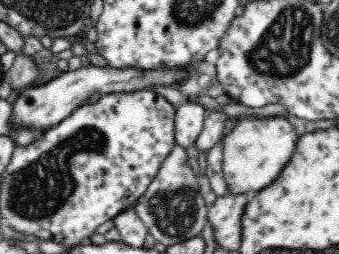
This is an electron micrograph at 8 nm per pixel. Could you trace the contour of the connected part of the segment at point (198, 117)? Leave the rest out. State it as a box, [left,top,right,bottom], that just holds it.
[175,102,208,149]

